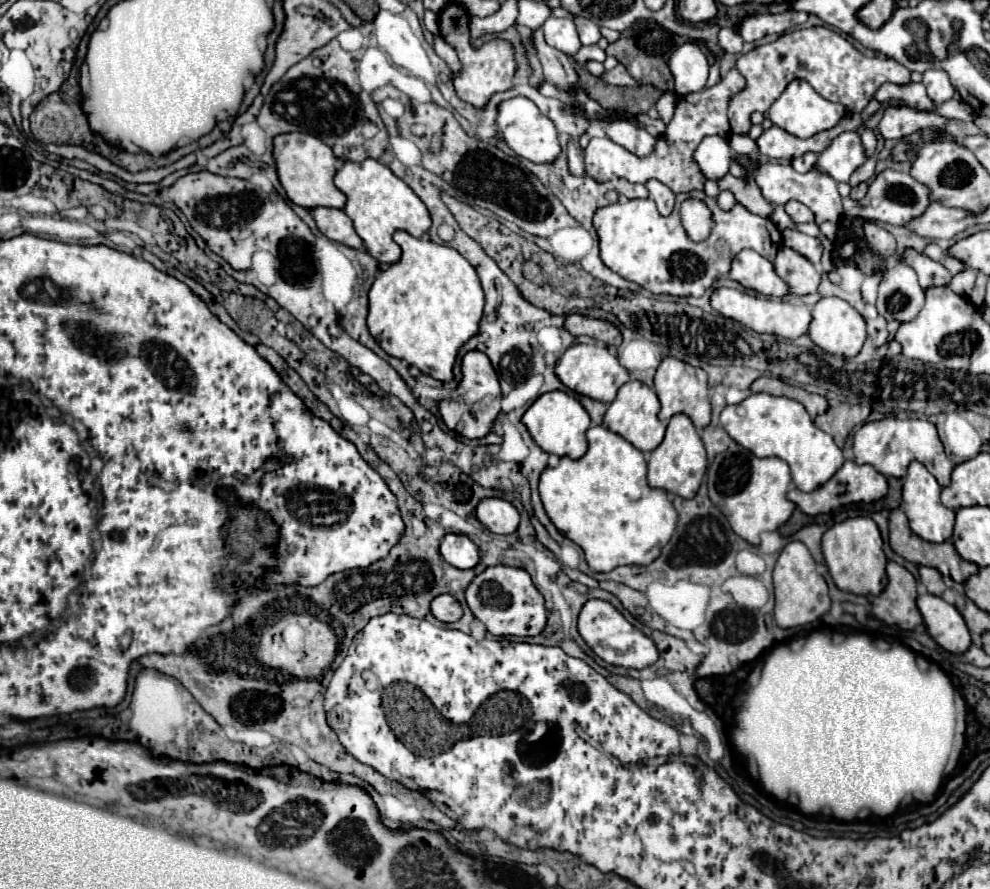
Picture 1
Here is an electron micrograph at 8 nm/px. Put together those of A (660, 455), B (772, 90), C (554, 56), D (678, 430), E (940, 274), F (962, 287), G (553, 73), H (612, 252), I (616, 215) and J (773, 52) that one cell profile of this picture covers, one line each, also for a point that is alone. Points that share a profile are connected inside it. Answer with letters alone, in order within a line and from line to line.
A D
B J
C G
E
F
H I

